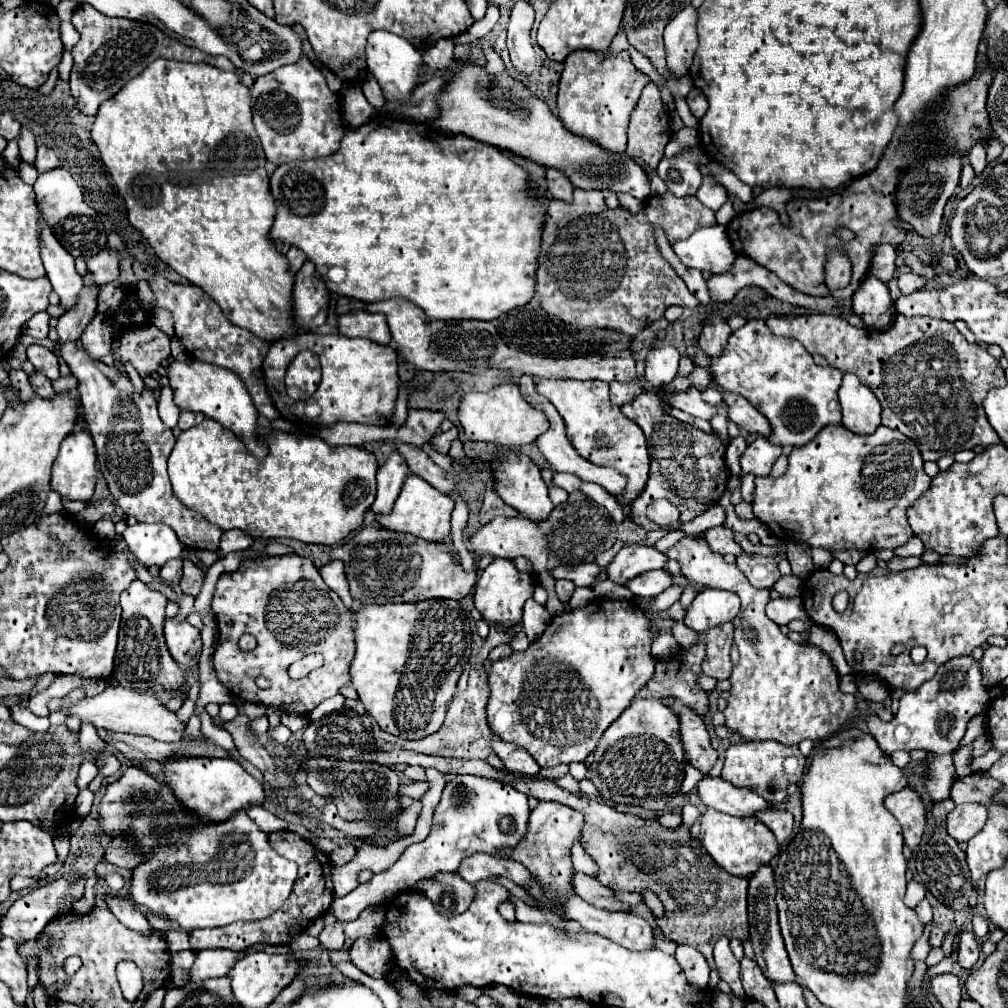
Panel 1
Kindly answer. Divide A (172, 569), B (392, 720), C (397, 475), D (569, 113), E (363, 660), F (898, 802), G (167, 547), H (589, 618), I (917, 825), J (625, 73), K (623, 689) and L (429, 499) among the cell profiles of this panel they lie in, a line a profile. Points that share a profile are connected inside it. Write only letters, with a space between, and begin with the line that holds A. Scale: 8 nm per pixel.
A
B E
C
D J
F I
G
H K
L

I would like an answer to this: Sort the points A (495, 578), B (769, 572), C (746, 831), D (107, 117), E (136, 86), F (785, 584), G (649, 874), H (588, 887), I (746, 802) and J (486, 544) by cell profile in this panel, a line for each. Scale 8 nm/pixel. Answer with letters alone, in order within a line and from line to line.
A
B
C
D E
F
G
H
I
J

